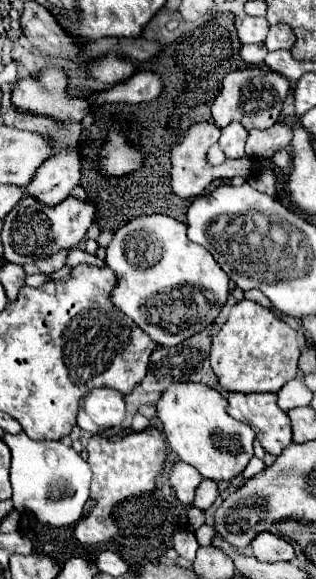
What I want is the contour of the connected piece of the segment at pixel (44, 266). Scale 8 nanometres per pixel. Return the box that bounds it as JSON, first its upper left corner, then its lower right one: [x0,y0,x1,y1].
[35,250,69,274]

